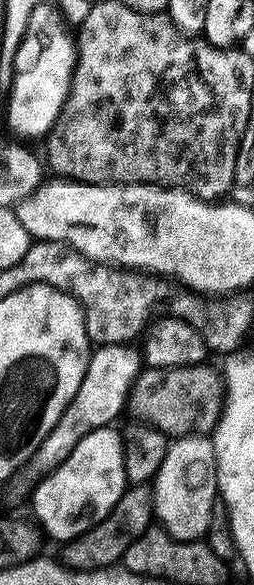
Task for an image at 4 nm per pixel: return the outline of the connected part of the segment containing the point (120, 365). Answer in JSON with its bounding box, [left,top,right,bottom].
[38,345,141,467]

